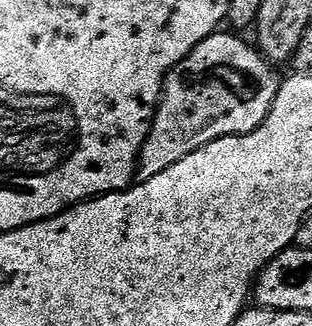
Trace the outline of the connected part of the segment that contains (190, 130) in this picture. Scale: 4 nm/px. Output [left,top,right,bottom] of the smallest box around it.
[137,31,280,178]

